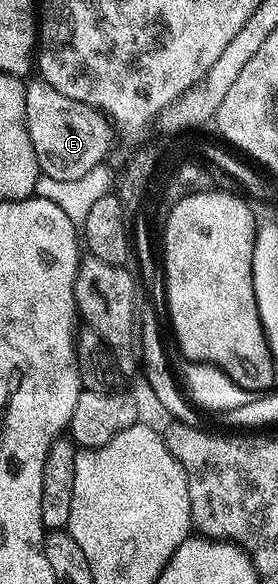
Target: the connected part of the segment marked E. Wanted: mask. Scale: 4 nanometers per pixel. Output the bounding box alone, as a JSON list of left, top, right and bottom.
[24,78,113,181]

